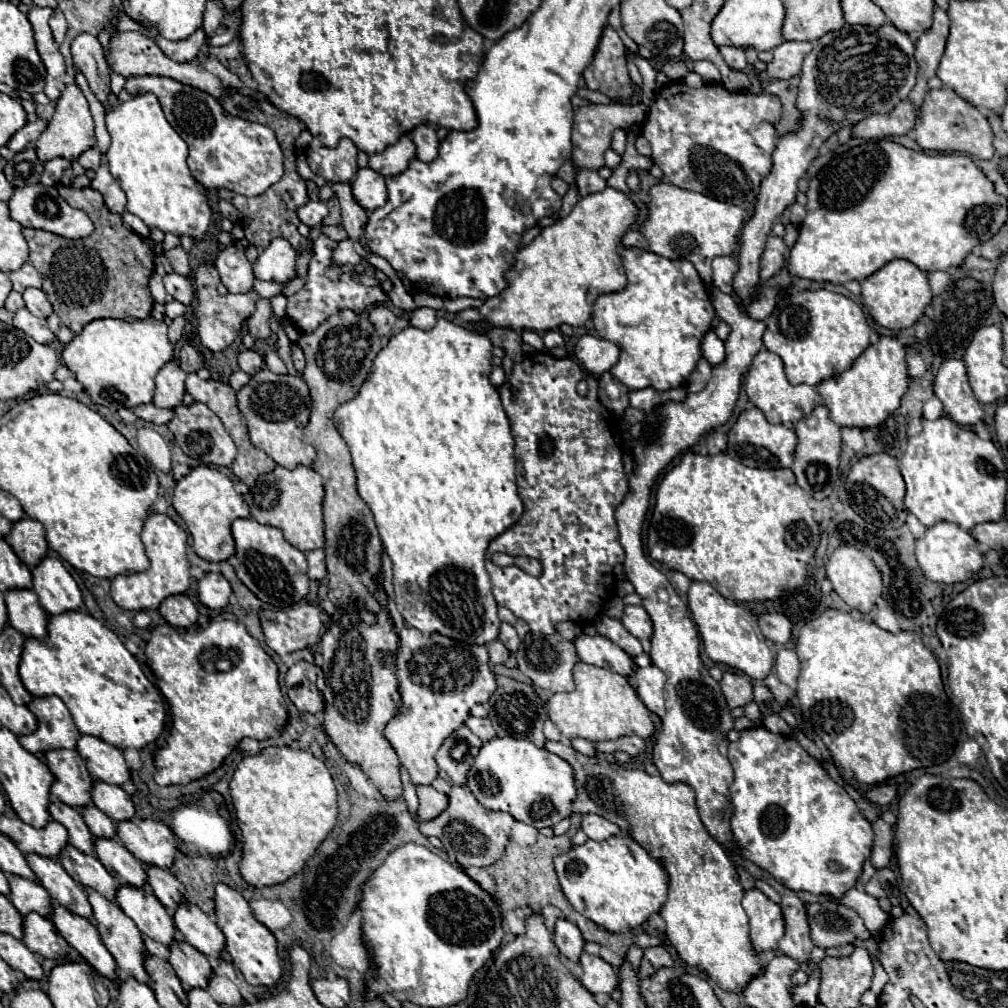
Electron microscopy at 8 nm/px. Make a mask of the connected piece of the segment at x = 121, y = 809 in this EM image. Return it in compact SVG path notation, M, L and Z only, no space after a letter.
M96 781L92 789L92 801L114 821L130 821L136 815L130 795L124 793L124 789L118 785Z

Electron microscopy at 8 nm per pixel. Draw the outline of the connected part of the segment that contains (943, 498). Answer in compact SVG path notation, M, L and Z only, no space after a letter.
M938 417L934 421L922 419L922 433L908 439L906 455L900 459L900 473L906 481L904 505L914 513L922 525L932 527L938 521L958 523L970 531L978 523L1004 519L1004 497L1006 497L1006 465L992 441L980 439L974 431L960 427L950 417Z

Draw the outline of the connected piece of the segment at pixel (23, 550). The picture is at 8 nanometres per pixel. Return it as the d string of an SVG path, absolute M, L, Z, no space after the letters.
M28 517L12 525L10 535L6 535L6 543L30 569L34 569L48 555L46 529L42 523Z

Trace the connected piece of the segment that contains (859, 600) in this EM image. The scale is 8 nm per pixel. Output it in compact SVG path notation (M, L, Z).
M842 545L838 547L828 563L826 577L834 591L852 607L868 613L882 593L882 577L870 557L862 551Z

